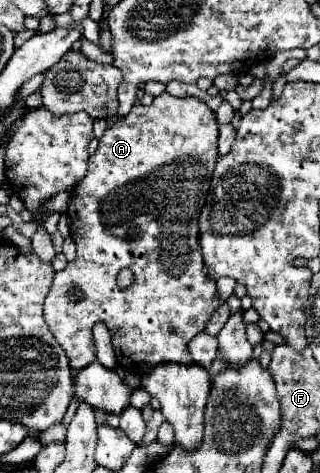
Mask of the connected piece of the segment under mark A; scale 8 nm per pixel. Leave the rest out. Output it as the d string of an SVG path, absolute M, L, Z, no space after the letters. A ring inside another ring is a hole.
M168 92L160 94L154 98L154 102L150 106L142 106L136 104L130 114L126 114L124 118L118 118L116 124L112 124L104 136L100 138L100 146L98 150L90 156L88 160L88 174L82 178L82 182L78 182L74 186L74 190L70 192L70 202L68 202L68 218L70 218L70 234L76 242L76 258L72 262L68 262L68 266L56 274L50 294L44 302L44 320L50 328L50 332L54 334L54 338L58 340L58 344L64 348L72 372L84 368L86 364L90 364L92 360L96 360L96 350L94 350L94 340L92 340L92 328L96 322L104 322L112 334L112 346L114 352L118 356L118 364L128 370L128 372L136 372L138 376L146 374L154 364L160 362L180 362L180 364L192 364L192 358L186 350L188 342L200 334L208 322L208 318L212 316L212 312L222 304L216 298L216 284L214 280L208 278L204 262L202 262L202 254L200 254L200 246L198 246L198 210L200 210L200 198L204 192L208 192L210 188L210 180L212 180L212 172L214 172L214 164L218 160L218 124L214 118L214 112L200 102L198 98L176 98ZM124 268L130 268L134 272L134 284L128 288L126 294L116 294L116 274ZM72 290L80 290L82 296L80 298L72 298L70 292Z

